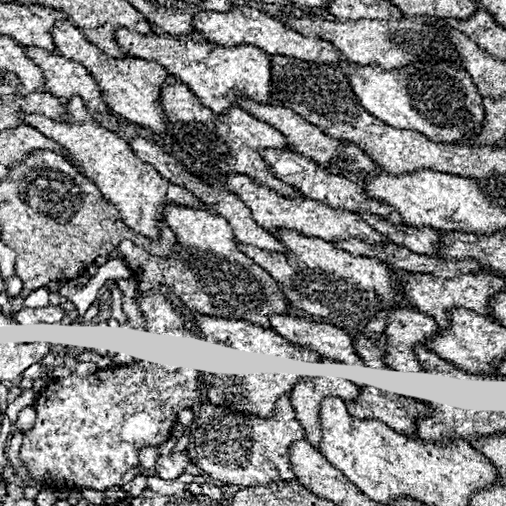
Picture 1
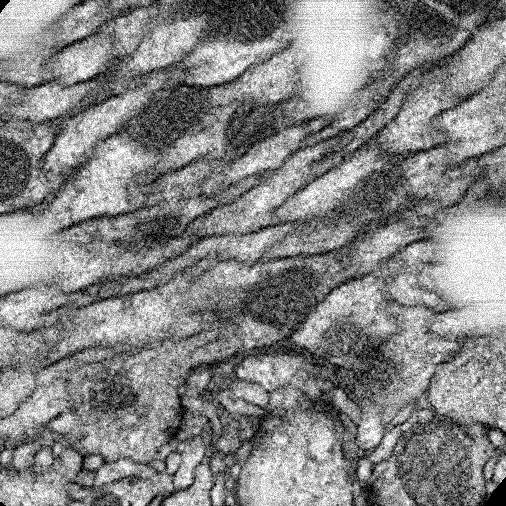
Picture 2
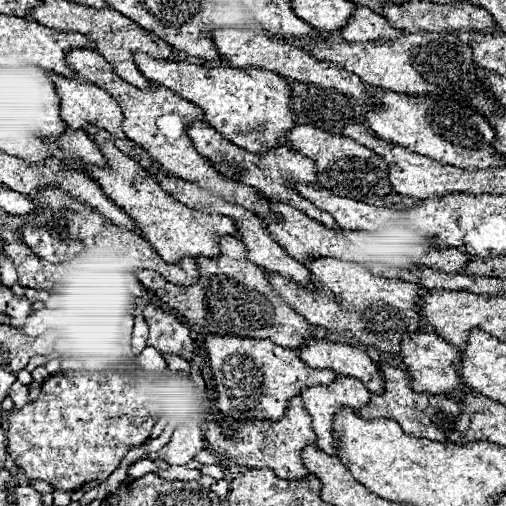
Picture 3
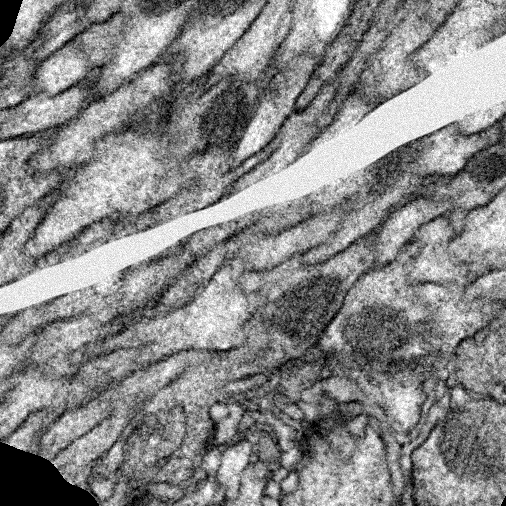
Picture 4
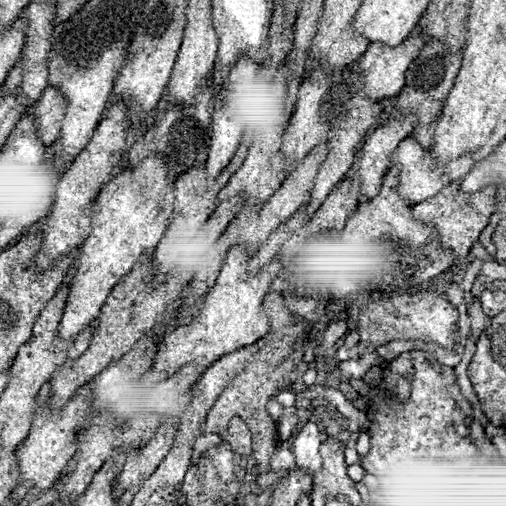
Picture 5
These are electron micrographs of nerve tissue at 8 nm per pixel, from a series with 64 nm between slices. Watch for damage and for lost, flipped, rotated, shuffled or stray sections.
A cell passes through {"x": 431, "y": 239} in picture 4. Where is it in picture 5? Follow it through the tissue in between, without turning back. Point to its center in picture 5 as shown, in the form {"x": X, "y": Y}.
{"x": 421, "y": 178}

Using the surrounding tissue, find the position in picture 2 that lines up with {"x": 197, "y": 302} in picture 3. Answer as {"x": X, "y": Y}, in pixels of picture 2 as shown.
{"x": 261, "y": 327}

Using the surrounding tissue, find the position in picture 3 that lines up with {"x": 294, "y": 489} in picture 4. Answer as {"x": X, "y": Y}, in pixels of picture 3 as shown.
{"x": 65, "y": 381}

